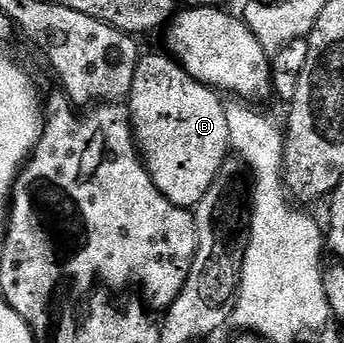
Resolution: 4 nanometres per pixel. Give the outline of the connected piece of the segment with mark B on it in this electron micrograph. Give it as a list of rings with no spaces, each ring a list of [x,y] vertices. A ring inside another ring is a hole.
[[[149,53],[146,57],[144,54],[138,60],[135,83],[127,98],[129,120],[133,122],[133,136],[144,160],[145,170],[151,175],[155,187],[159,187],[159,191],[163,191],[171,203],[195,207],[203,195],[207,195],[211,183],[219,175],[219,167],[223,167],[231,153],[226,102],[210,86],[196,81],[172,56],[162,53]]]

